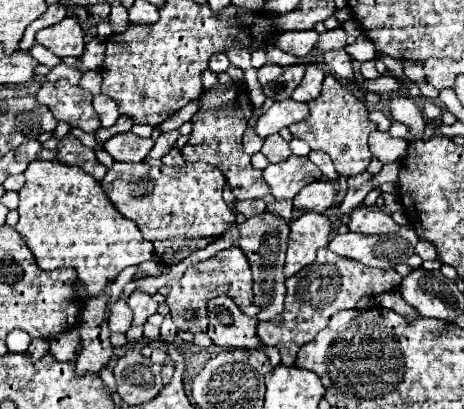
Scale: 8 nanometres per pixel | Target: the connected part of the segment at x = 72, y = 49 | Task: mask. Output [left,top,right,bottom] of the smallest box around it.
[36,17,84,57]

